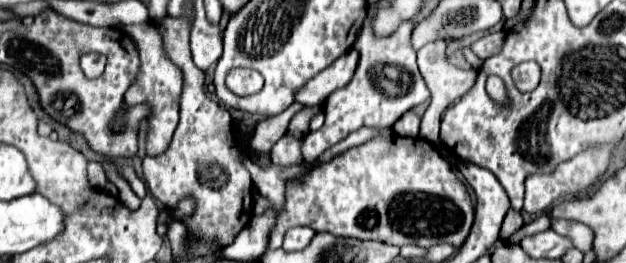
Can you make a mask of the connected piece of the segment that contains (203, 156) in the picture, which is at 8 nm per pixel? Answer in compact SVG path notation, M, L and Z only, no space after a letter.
M166 16L158 22L158 28L164 34L166 54L184 74L184 88L180 96L180 124L176 128L174 140L164 154L144 158L144 180L152 196L168 208L174 208L182 196L192 194L198 202L198 212L188 218L186 224L190 226L194 236L206 238L220 246L228 246L240 232L240 228L244 228L244 224L248 224L248 220L252 218L252 178L244 166L244 156L248 156L250 150L270 154L272 144L276 144L276 140L284 136L290 116L294 116L302 106L294 102L288 110L278 114L278 122L272 122L272 118L260 122L260 126L256 126L252 134L252 140L248 140L248 150L242 148L232 138L234 122L230 112L218 102L214 104L204 92L204 72L192 62L188 20Z

